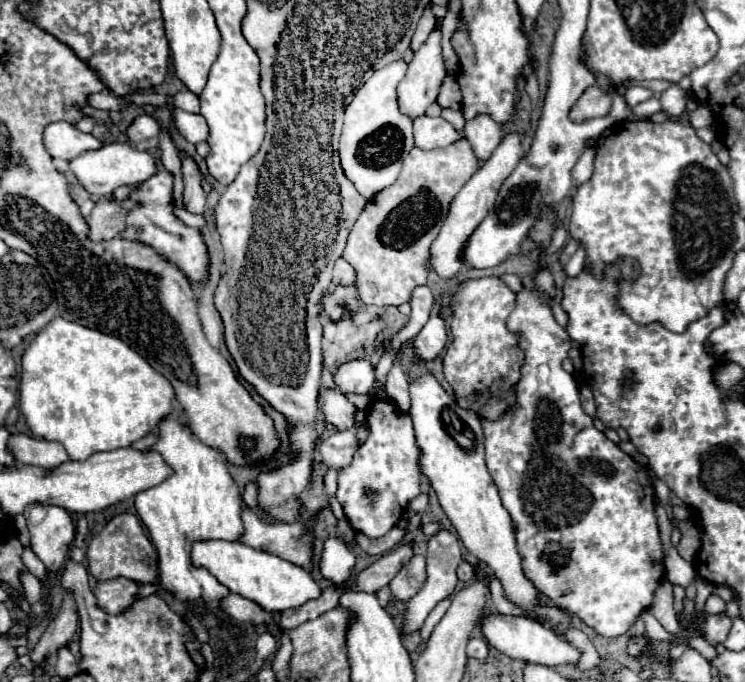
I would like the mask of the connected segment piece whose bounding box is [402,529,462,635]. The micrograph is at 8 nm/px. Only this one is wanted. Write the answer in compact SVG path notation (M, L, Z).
M438 531L434 537L430 537L428 541L428 553L426 553L426 569L428 569L428 579L426 585L406 603L406 613L404 613L404 621L402 621L402 633L410 635L414 631L422 629L422 623L426 621L426 615L436 607L436 603L440 603L442 599L450 597L456 589L456 569L462 563L462 553L460 553L460 545L456 535L452 535L450 531Z

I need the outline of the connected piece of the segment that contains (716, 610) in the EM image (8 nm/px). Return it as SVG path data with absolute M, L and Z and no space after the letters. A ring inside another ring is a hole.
M710 595L708 601L706 601L706 605L704 605L704 611L708 615L722 615L724 609L726 609L726 605L724 605L724 601L718 595Z

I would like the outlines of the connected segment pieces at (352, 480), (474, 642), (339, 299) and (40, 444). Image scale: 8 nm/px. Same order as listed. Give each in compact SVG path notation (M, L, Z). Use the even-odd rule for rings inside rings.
M374 399L368 405L366 415L370 437L358 447L352 463L338 473L336 499L344 507L350 527L376 539L384 537L398 523L406 505L420 495L420 467L412 419L406 413L402 413L392 401ZM366 489L372 489L378 495L370 499L366 497Z
M470 639L468 643L468 657L486 657L488 655L488 643L484 639Z
M334 287L334 291L328 293L322 301L322 313L328 319L342 319L342 309L352 309L356 303L356 287Z
M22 433L12 435L8 447L18 463L30 463L36 467L60 467L68 461L68 453L60 443L28 437Z

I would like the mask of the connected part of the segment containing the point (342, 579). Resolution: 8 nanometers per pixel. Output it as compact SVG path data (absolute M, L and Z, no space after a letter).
M328 539L324 543L324 553L320 559L320 571L326 579L334 585L348 585L352 583L352 567L354 567L354 551L346 547L342 539Z

